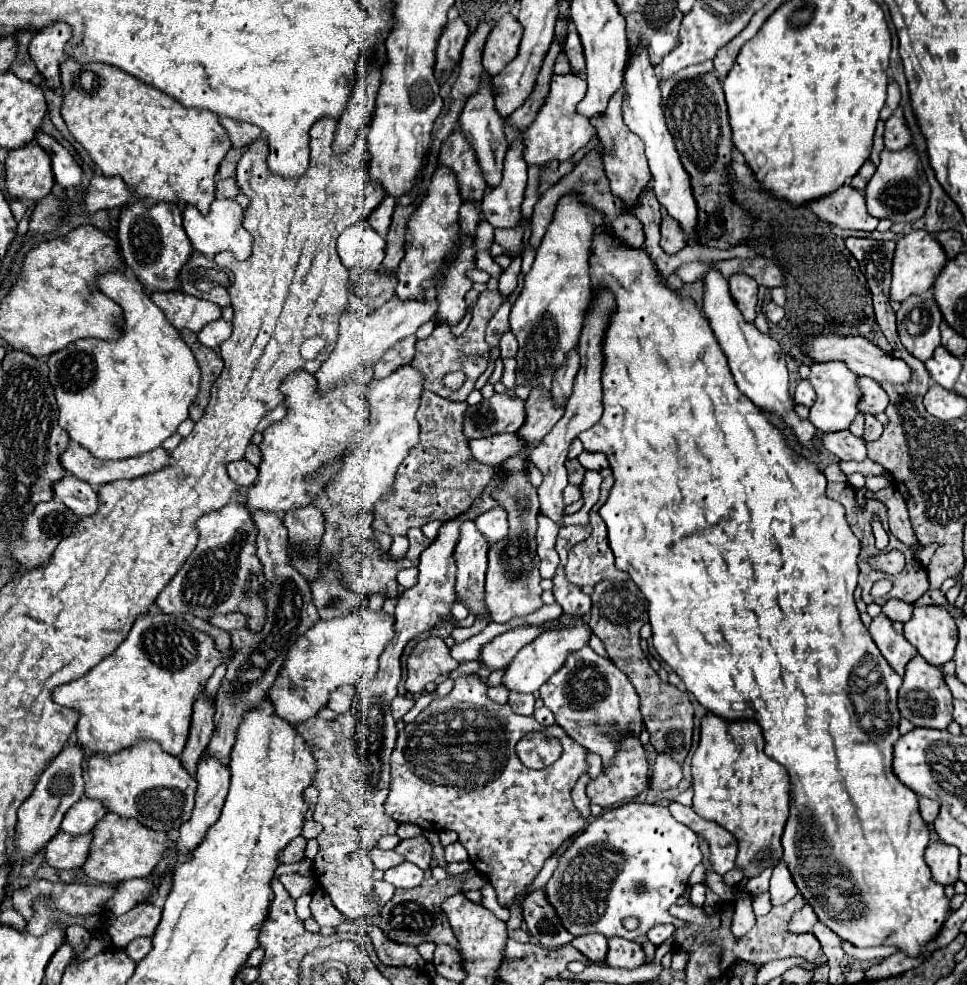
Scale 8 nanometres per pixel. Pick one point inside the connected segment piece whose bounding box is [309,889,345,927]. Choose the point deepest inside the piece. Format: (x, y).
(322, 910)

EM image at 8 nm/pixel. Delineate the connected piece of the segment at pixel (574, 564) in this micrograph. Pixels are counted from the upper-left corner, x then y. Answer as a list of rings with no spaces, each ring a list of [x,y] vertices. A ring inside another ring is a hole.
[[[605,477],[603,479],[603,485],[601,485],[601,499],[593,505],[591,513],[589,513],[589,521],[591,521],[591,527],[593,527],[593,533],[587,541],[583,543],[577,543],[571,551],[569,551],[569,561],[565,565],[565,571],[567,571],[567,579],[571,583],[577,583],[577,585],[597,585],[599,581],[603,579],[627,579],[627,573],[625,571],[619,571],[615,567],[615,561],[613,561],[613,551],[609,547],[609,541],[607,541],[607,527],[603,523],[603,519],[599,517],[599,507],[607,501],[609,497],[609,491],[613,487],[613,477]]]

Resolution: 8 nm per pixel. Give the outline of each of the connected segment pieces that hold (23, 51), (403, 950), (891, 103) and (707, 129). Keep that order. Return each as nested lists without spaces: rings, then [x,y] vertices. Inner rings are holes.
[[[30,29],[24,33],[20,32],[17,36],[17,57],[15,57],[15,63],[11,65],[11,71],[19,79],[25,79],[25,81],[29,81],[37,75],[37,69],[33,67],[33,61],[28,53],[29,43],[36,32],[34,29]]]
[[[369,927],[369,937],[375,945],[377,957],[387,967],[411,967],[411,969],[423,969],[423,959],[419,957],[417,949],[411,945],[399,945],[395,941],[389,941],[385,933],[379,927]]]
[[[891,83],[889,85],[889,93],[887,93],[887,103],[885,103],[885,107],[881,109],[881,121],[887,121],[887,117],[899,107],[899,99],[901,99],[901,93],[899,93],[899,87],[897,87],[897,83]]]
[[[709,71],[695,79],[677,83],[669,99],[665,101],[663,113],[667,127],[673,135],[677,153],[681,157],[681,163],[691,177],[693,197],[697,201],[697,211],[699,211],[695,227],[697,237],[695,241],[689,243],[703,247],[717,247],[717,249],[729,249],[739,245],[743,237],[751,231],[751,219],[743,209],[739,209],[729,199],[729,189],[725,183],[733,143],[731,143],[731,129],[729,129],[723,89],[715,73]]]

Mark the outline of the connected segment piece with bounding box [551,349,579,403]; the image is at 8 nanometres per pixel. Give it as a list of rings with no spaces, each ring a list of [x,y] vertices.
[[[575,349],[571,351],[571,355],[567,355],[567,363],[563,363],[563,367],[559,367],[559,371],[555,373],[555,383],[551,385],[555,403],[565,403],[569,399],[577,371],[579,371],[579,351]]]

